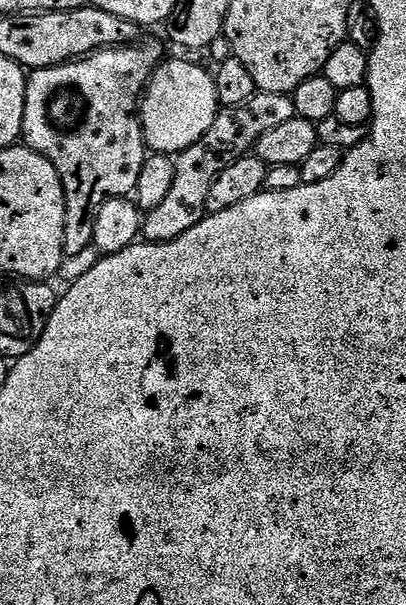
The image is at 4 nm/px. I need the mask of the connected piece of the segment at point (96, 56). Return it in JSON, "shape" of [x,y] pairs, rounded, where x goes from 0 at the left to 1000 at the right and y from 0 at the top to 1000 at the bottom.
{"shape":[[[350,71],[259,78],[197,98],[74,117],[64,134],[59,207],[54,220],[62,241],[99,253],[138,279],[163,321],[158,398],[177,423],[200,418],[227,402],[236,352],[268,329],[328,324],[342,314],[345,279],[365,261],[365,245],[350,218],[345,172],[362,137],[392,104],[401,102],[399,78],[389,71]]]}

